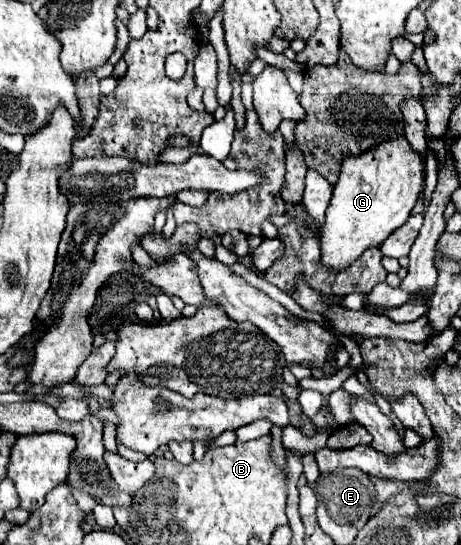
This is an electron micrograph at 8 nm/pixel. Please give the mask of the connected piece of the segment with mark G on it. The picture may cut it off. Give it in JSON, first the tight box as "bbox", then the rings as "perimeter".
{"bbox":[320,140,424,272],"perimeter":[[[392,140],[392,144],[380,144],[380,148],[370,148],[368,152],[360,156],[350,156],[344,160],[344,168],[340,174],[338,184],[334,186],[334,194],[330,200],[330,206],[326,208],[326,222],[320,228],[320,248],[322,248],[322,266],[330,268],[334,272],[340,272],[348,268],[364,250],[372,246],[382,246],[382,242],[406,220],[410,218],[410,212],[418,200],[418,194],[422,190],[424,180],[424,166],[422,156],[412,152],[408,140]]]}

